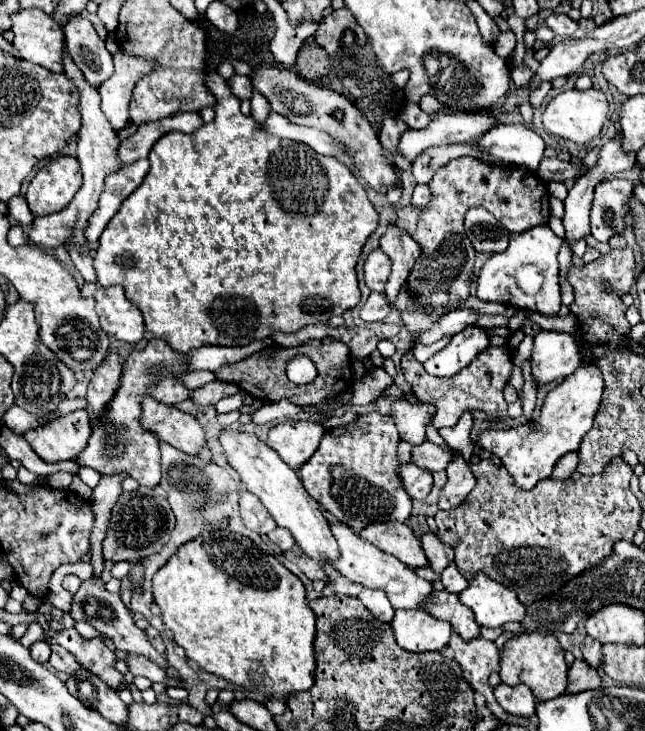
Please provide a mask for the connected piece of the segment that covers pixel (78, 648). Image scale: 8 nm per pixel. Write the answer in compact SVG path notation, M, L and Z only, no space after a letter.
M65 628L65 630L43 630L45 632L45 642L49 644L59 644L67 648L89 672L99 676L109 688L117 688L123 682L123 674L115 670L115 654L113 650L101 640L85 640L75 628Z

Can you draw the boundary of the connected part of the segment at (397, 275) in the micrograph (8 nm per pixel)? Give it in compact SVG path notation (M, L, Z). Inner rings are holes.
M391 224L389 230L381 236L381 248L393 260L393 270L389 274L387 288L385 288L385 294L387 294L389 302L393 304L399 294L399 288L403 286L413 264L417 262L417 256L421 256L421 246L413 238L409 238L407 232L403 232L401 228L395 228Z

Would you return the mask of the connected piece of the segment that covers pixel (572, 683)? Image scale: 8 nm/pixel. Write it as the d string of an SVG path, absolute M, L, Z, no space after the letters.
M575 660L569 668L569 686L567 694L579 694L585 690L597 690L601 686L601 678L595 668L591 668L585 660Z

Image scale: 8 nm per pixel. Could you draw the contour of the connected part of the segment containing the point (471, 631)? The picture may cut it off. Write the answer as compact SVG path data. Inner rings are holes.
M433 592L433 596L429 596L425 600L423 606L431 616L437 616L439 620L451 622L453 630L463 636L463 640L473 640L479 638L479 630L481 626L473 620L473 612L469 612L469 608L465 608L465 604L459 602L457 594L451 592Z

